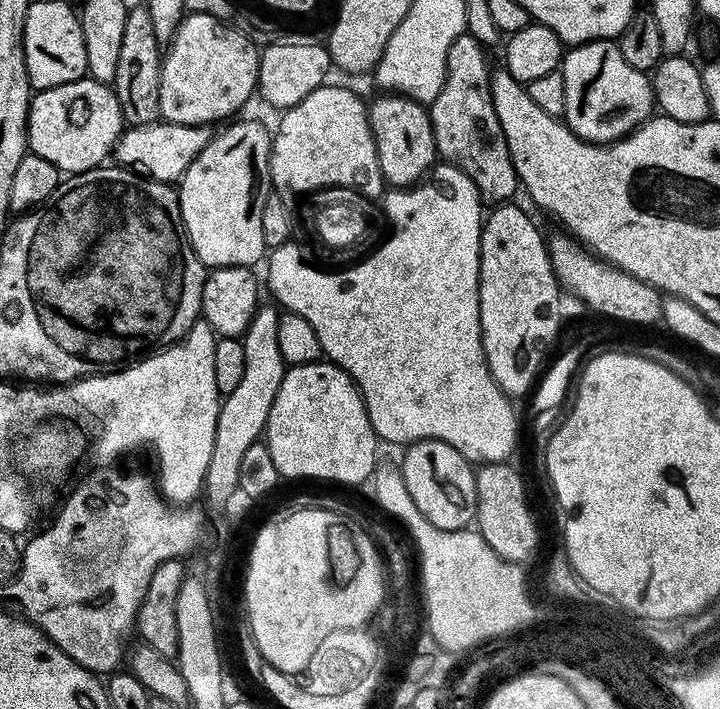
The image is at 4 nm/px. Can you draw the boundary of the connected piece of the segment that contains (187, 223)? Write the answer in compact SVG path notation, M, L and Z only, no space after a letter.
M240 120L229 128L217 131L212 140L190 162L178 184L180 197L180 217L184 223L184 235L194 254L209 269L226 266L255 265L255 260L265 255L266 249L262 238L262 206L270 194L270 165L272 163L271 131L267 132L256 120Z

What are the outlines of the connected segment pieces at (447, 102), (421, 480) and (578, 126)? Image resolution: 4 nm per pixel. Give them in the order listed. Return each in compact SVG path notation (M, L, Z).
M465 34L456 39L446 54L448 73L442 90L431 102L430 115L439 159L462 169L476 183L481 197L487 203L489 200L489 205L499 206L515 197L518 181L498 114L494 114L492 68L487 55L484 45L474 37Z
M418 440L407 445L402 475L414 506L438 530L465 531L476 518L476 473L461 452L441 440Z
M592 40L589 44L569 47L562 57L562 71L566 82L563 123L587 144L612 144L630 135L653 115L652 81L622 58L619 43Z

